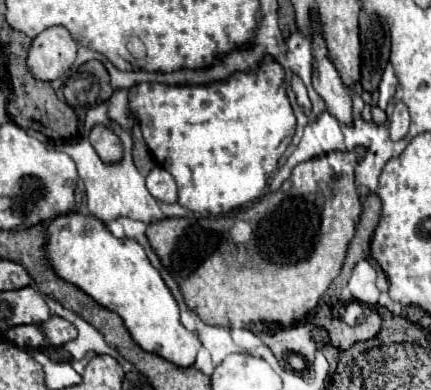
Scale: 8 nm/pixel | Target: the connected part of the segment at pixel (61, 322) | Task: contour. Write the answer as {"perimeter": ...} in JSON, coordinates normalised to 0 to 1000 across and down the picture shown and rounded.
{"perimeter":[[[116,810],[116,821],[107,821],[97,831],[97,846],[102,846],[111,877],[125,887],[144,887],[144,882],[176,867],[176,841],[139,810]]]}

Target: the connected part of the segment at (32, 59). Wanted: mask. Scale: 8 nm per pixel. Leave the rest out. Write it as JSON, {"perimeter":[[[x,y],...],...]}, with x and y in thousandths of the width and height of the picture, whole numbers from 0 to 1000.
{"perimeter":[[[125,67],[88,87],[65,128],[65,169],[88,205],[130,205],[162,179],[176,154],[181,108],[153,72]]]}

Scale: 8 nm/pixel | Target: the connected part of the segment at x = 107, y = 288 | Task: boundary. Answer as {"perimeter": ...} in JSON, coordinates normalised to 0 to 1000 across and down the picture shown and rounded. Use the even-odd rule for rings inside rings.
{"perimeter":[[[162,544],[116,564],[107,651],[116,682],[139,713],[195,744],[232,785],[269,800],[316,882],[339,903],[367,908],[422,944],[450,933],[455,903],[469,882],[450,851],[436,851],[422,836],[408,764],[316,615],[269,610],[241,569],[223,564],[213,549]],[[195,585],[209,585],[204,605],[190,605]]]}

